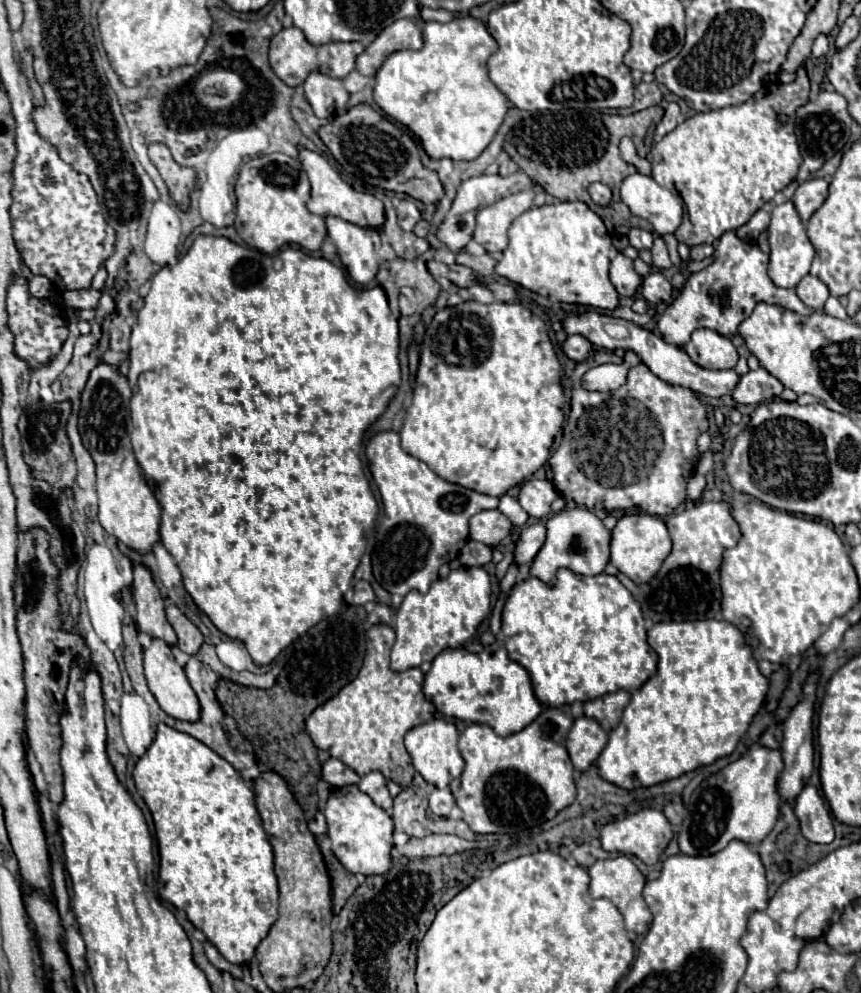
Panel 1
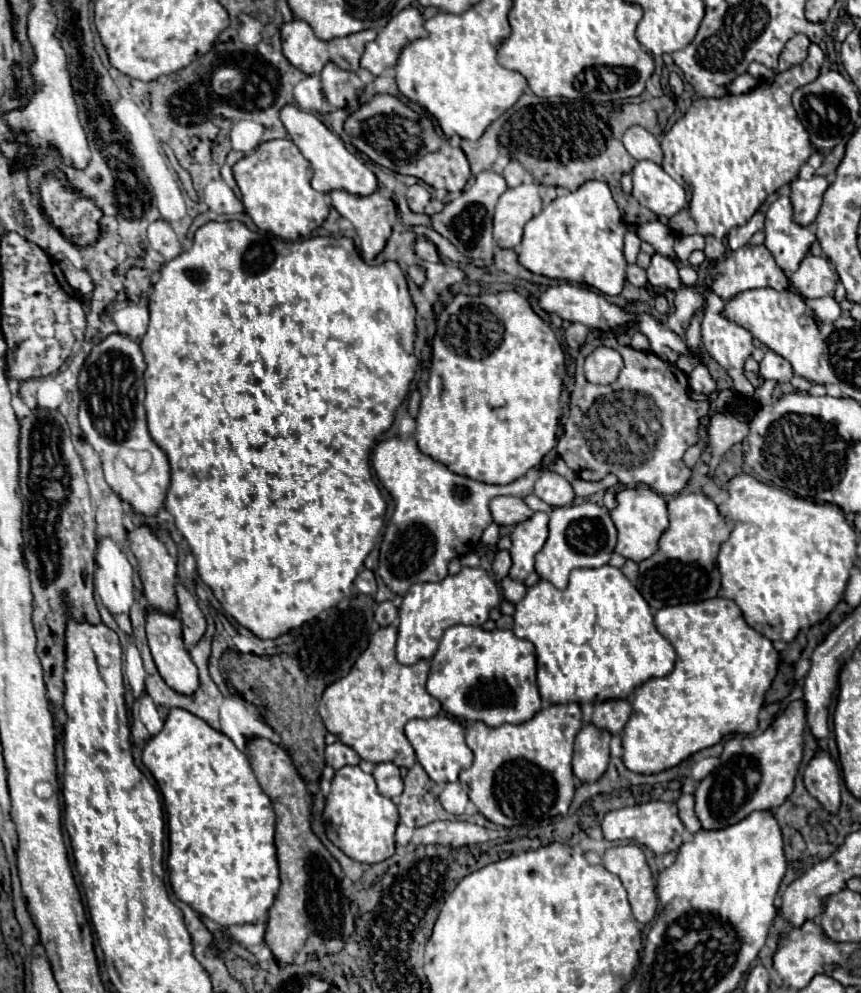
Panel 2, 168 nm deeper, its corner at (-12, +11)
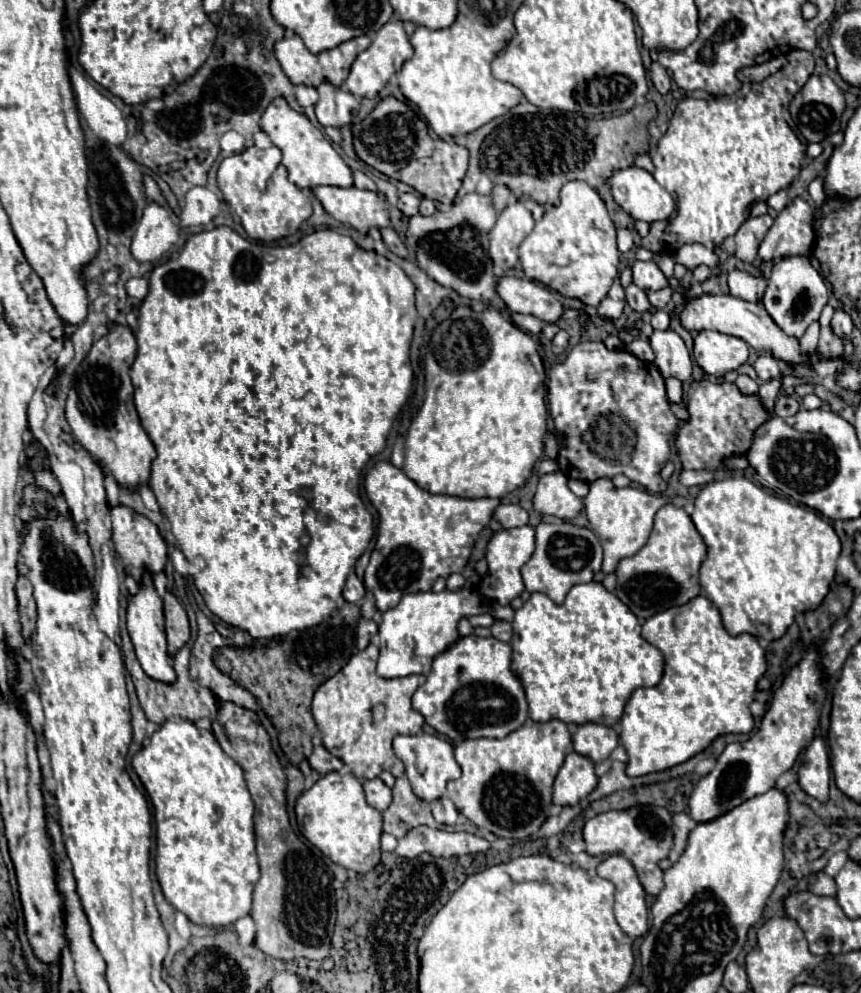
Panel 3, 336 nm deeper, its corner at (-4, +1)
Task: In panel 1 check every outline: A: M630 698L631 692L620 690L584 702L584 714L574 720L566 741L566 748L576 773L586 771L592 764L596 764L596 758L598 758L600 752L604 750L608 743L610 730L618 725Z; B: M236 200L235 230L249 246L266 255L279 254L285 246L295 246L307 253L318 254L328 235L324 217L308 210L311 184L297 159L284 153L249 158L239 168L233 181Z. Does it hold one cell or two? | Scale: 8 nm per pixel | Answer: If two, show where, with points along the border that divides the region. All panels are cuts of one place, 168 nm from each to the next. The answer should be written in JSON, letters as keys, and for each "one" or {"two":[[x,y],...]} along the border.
{"A":{"two":[[583,715],[594,718],[608,732]]},"B":"one"}

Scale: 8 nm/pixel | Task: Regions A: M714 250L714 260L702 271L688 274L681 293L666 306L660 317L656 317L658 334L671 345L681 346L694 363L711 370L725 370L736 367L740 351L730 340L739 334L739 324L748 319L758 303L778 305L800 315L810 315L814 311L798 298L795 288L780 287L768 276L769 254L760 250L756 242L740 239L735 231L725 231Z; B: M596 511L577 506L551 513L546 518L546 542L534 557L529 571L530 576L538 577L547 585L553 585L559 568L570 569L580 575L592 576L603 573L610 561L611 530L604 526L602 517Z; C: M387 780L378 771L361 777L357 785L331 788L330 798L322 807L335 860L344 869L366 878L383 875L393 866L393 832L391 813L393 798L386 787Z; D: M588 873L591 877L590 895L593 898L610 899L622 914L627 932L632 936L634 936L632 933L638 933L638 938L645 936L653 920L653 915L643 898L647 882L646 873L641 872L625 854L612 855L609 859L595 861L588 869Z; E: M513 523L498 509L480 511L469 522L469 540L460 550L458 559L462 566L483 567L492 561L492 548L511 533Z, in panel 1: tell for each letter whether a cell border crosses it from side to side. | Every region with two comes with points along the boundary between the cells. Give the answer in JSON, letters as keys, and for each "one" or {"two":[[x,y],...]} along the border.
{"A":{"two":[[729,338],[709,328],[700,327],[691,334],[682,347]]},"B":"one","C":{"two":[[357,785],[379,806],[389,812]]},"D":"one","E":{"two":[[469,540],[478,540],[491,548]]}}

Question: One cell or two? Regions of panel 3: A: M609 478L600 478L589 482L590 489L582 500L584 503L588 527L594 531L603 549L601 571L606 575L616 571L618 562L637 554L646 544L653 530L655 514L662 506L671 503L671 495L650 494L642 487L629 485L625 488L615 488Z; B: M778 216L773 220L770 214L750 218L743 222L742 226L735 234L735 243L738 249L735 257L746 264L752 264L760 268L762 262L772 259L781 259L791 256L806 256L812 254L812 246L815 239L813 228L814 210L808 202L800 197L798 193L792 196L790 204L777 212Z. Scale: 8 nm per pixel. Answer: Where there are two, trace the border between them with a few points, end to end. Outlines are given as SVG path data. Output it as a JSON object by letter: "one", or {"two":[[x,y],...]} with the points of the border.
{"A":"one","B":{"two":[[774,220],[757,247],[757,255],[762,261]]}}

